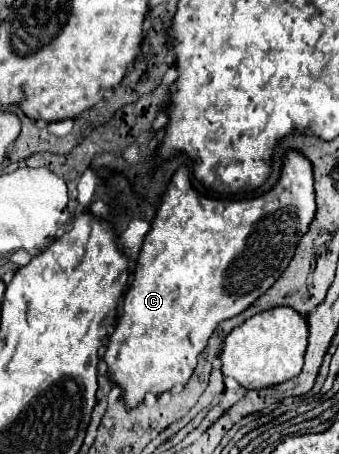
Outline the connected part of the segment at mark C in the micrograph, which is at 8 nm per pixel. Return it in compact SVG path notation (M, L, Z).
M287 152L281 180L273 188L273 192L267 192L267 194L257 196L257 198L251 198L251 200L213 200L213 198L201 196L199 192L195 192L191 188L187 168L179 168L175 172L175 176L171 178L171 182L167 186L167 192L163 196L163 202L161 202L161 206L159 206L153 222L151 222L151 230L149 230L149 234L143 240L143 246L141 246L141 252L139 252L139 258L137 258L137 266L133 270L133 282L131 282L131 286L129 286L125 298L123 298L123 314L119 316L119 324L115 326L115 332L109 336L109 344L107 344L107 350L103 354L103 360L107 362L107 368L109 368L109 378L111 378L113 384L117 384L121 388L121 400L125 402L125 408L127 410L137 408L145 400L145 394L147 392L159 396L163 392L169 392L175 386L185 386L189 382L189 378L191 378L191 374L195 370L195 364L197 364L197 356L207 346L207 340L209 340L211 332L217 328L219 322L241 314L265 290L271 288L271 284L281 276L281 272L291 262L293 252L297 248L297 242L307 232L307 226L311 224L311 218L313 216L315 216L315 190L313 190L311 162L307 162L307 158L303 158L301 154L295 154L295 152Z

